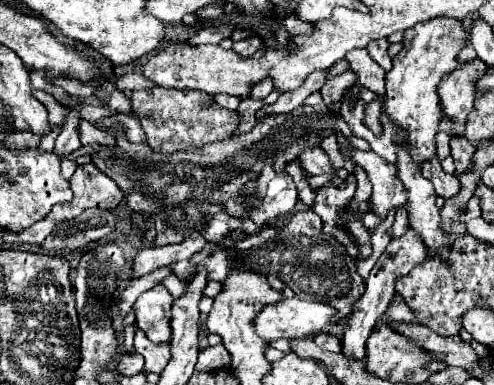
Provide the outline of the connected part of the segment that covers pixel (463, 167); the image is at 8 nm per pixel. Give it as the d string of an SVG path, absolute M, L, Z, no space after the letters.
M450 137L450 147L452 147L452 157L456 163L456 175L470 171L470 159L476 151L476 147L466 139L466 137Z

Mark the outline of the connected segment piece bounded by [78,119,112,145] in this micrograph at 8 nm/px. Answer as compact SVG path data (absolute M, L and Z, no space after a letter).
M80 119L80 129L78 129L78 133L80 133L80 141L86 145L86 143L100 143L100 145L104 145L104 137L112 137L112 135L108 135L108 133L104 133L104 131L100 131L100 129L96 129L94 127L94 123L90 123L90 121L86 121L86 119Z

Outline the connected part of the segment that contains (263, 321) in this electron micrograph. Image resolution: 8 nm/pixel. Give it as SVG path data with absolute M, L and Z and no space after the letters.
M292 297L264 307L256 317L256 333L266 341L274 341L280 337L308 339L320 331L330 329L336 315L338 311L324 303L312 303Z

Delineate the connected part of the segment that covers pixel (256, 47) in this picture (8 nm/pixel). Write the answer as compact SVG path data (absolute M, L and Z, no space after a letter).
M248 37L248 39L240 41L240 43L234 43L234 51L238 55L244 55L244 57L250 57L250 55L254 55L256 51L260 51L264 47L266 45L264 45L264 41L260 37Z

